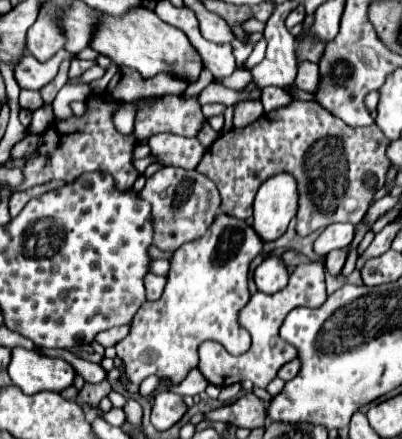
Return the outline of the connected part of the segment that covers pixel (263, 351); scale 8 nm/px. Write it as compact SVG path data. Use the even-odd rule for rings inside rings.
M306 262L306 264L298 264L296 270L290 276L290 282L286 288L282 288L280 292L268 296L262 292L256 292L250 302L240 310L238 322L250 332L252 336L252 346L248 348L248 352L240 354L240 356L232 356L228 354L228 350L224 350L222 344L218 342L204 342L204 346L200 346L200 372L204 374L204 378L216 386L230 386L236 382L244 382L244 380L252 380L254 386L258 388L266 388L268 382L272 378L276 378L276 372L280 366L284 366L286 362L296 358L296 348L288 342L284 342L278 334L278 328L282 324L282 320L286 318L286 314L292 308L298 306L308 306L308 308L320 308L326 302L326 286L324 286L324 262Z

